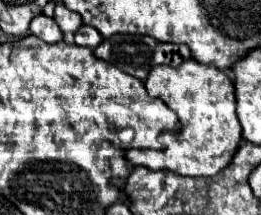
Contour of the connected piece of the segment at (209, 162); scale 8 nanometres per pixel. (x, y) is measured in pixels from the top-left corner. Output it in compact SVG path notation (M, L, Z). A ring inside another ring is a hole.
M182 62L178 68L154 66L146 78L148 94L160 96L176 112L180 128L162 134L162 150L126 150L126 160L148 170L172 170L182 176L214 176L230 164L234 150L242 140L242 128L236 118L234 82L216 66L200 62Z

